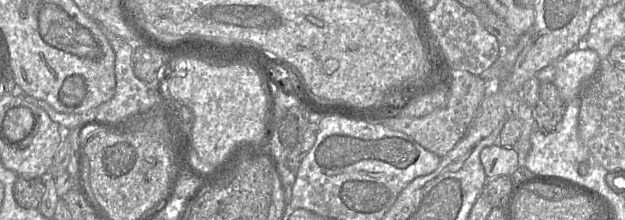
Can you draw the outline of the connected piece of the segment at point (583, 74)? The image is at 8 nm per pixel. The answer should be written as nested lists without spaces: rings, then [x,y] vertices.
[[[584,46],[572,50],[554,63],[555,78],[553,84],[565,102],[578,98],[585,82],[599,68],[598,54]]]

